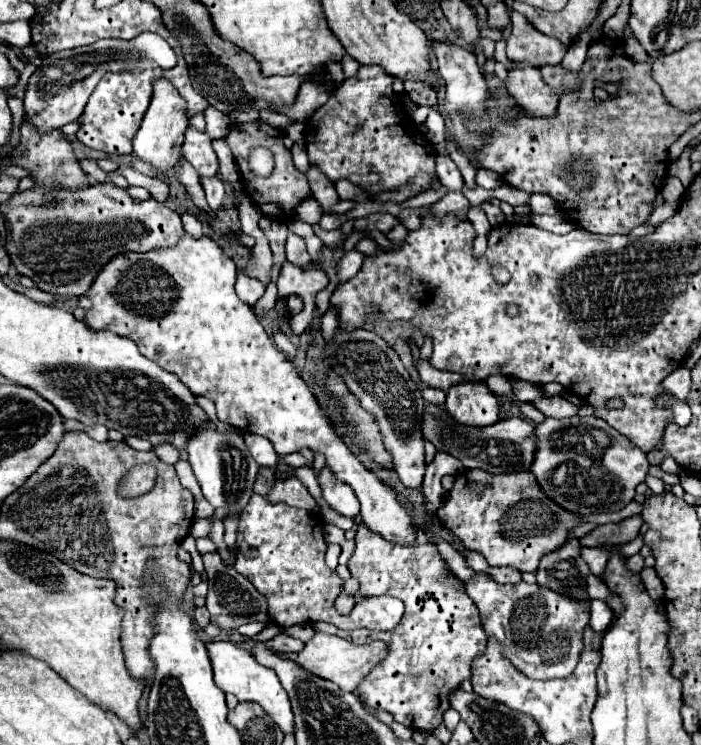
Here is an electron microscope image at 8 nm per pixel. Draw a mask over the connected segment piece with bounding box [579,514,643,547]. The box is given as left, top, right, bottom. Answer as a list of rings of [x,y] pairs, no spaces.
[[[637,514],[619,523],[600,525],[579,541],[582,547],[600,547],[605,544],[619,545],[627,543],[637,537],[642,524],[641,514]]]

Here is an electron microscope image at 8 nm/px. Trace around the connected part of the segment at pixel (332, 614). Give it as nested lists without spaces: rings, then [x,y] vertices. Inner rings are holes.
[[[255,493],[247,511],[241,513],[235,569],[247,577],[261,595],[265,595],[269,617],[281,627],[327,621],[343,631],[353,631],[357,627],[373,631],[395,629],[403,617],[403,603],[395,597],[364,599],[347,615],[335,611],[333,601],[341,593],[343,581],[325,565],[327,543],[323,536],[323,522],[318,517],[305,509],[289,507],[287,503],[271,503],[265,495]]]

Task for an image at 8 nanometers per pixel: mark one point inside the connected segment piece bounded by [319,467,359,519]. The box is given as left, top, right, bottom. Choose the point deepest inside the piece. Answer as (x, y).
(341, 498)

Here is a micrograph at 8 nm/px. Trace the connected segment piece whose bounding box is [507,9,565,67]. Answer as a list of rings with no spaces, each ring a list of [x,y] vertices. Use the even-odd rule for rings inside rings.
[[[509,9],[511,13],[511,35],[507,39],[507,57],[511,63],[527,63],[535,67],[559,65],[565,55],[561,41],[547,37],[533,29],[523,15]]]

